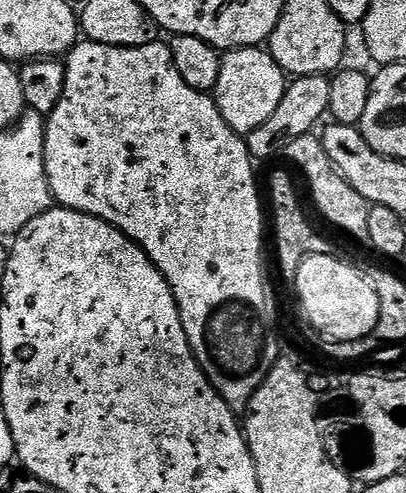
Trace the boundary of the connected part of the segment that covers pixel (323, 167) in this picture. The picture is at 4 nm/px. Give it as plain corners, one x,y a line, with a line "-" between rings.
312,134
297,138
287,147
286,159
291,159
297,167
303,171
303,176
307,179
307,184
311,187
311,200
315,203
315,208
332,224
335,228
340,228
343,232
348,232
355,240
366,242
369,238
369,210
371,205
345,178
339,175
338,170
329,162
329,154
325,154
325,146
318,135

